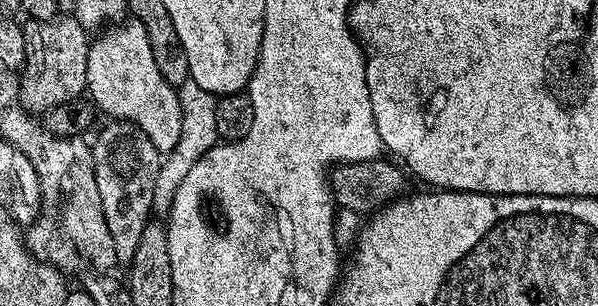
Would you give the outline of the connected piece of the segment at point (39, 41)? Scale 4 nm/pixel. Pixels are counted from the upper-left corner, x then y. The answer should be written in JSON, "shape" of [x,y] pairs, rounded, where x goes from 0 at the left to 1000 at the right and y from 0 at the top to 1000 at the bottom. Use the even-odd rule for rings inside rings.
{"shape":[[[97,56],[43,72],[42,216],[32,235],[35,255],[33,346],[57,379],[74,379],[75,366],[105,343],[105,330],[137,320],[144,294],[145,193],[151,131],[145,105],[127,56]],[[144,124],[144,127],[142,127]]]}

